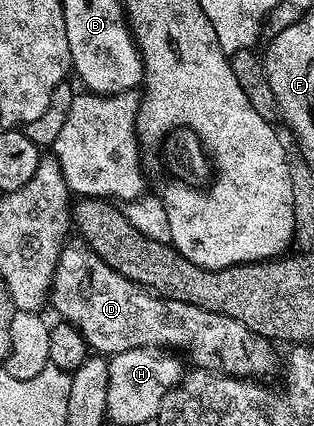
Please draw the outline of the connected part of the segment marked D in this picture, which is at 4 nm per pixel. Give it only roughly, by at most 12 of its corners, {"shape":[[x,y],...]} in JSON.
{"shape":[[58,257],[49,304],[95,354],[179,351],[265,378],[271,338],[112,271]]}

